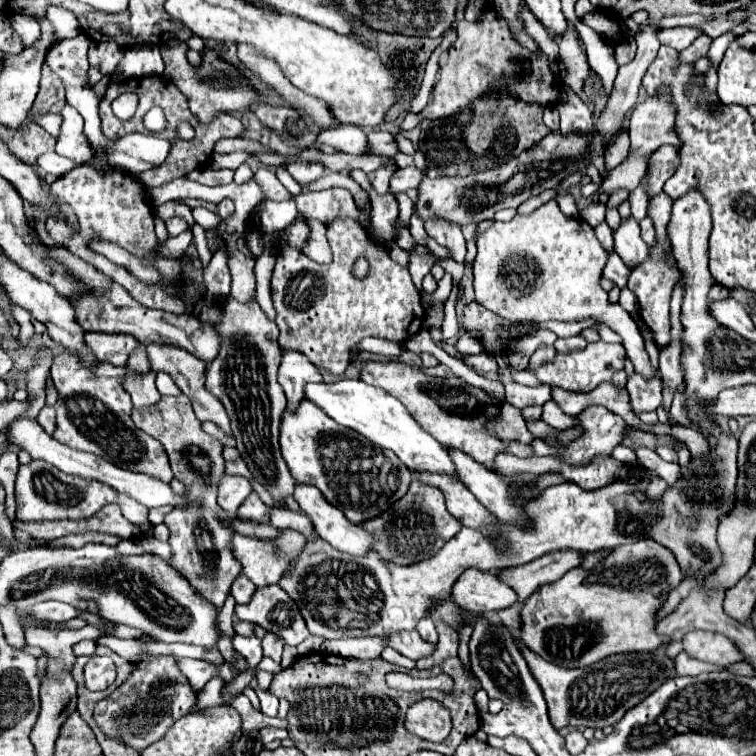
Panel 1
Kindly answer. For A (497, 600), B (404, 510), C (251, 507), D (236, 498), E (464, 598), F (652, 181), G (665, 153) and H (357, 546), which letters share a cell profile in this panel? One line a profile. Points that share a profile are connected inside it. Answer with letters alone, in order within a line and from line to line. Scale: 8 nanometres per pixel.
A E
B
C
D
F G
H

